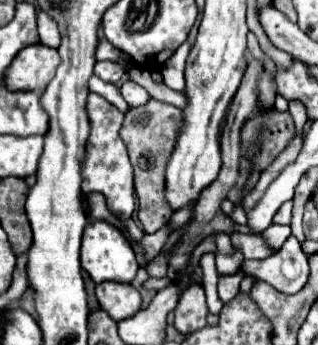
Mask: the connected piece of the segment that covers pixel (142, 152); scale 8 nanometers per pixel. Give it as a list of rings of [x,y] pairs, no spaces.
[[[153,98],[145,106],[131,108],[125,114],[121,138],[127,146],[131,164],[135,168],[135,192],[139,198],[139,220],[143,224],[145,234],[153,234],[159,228],[163,228],[173,214],[173,210],[169,208],[165,200],[165,162],[175,146],[175,138],[181,126],[183,126],[181,110],[171,104],[153,100]]]

